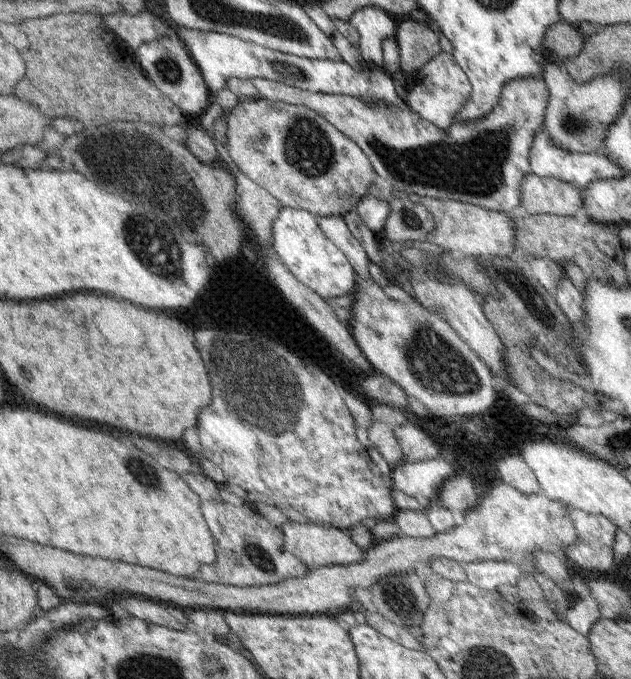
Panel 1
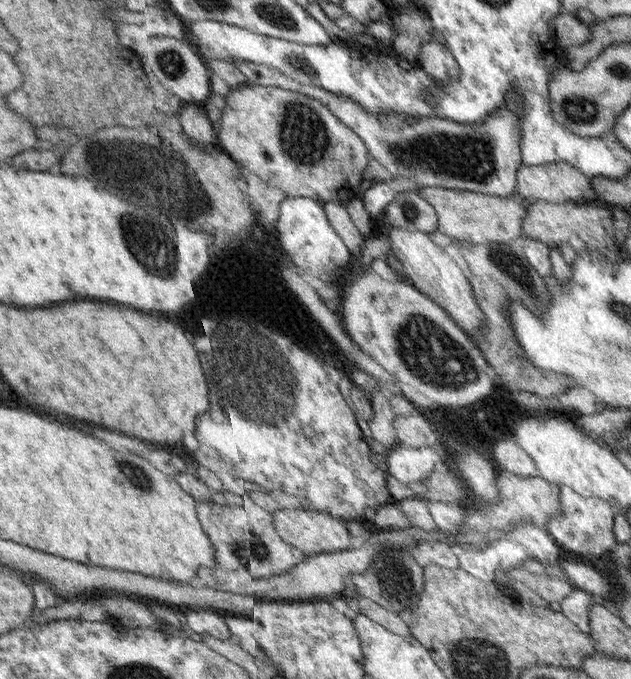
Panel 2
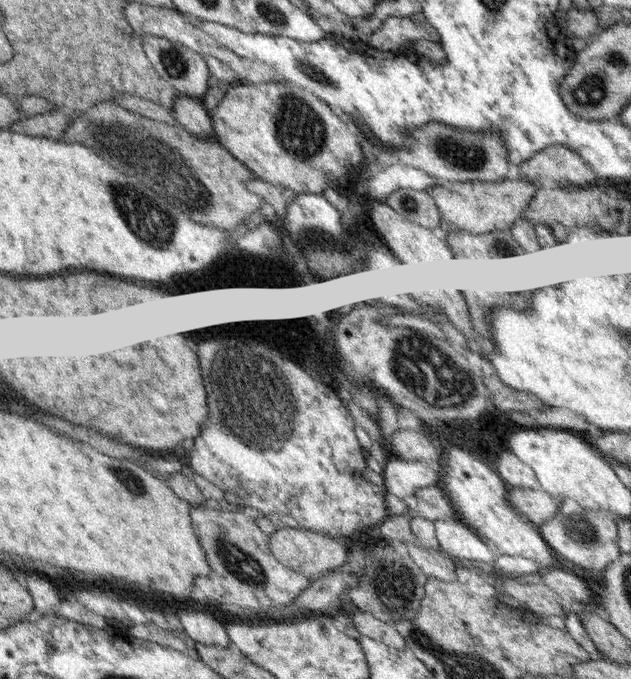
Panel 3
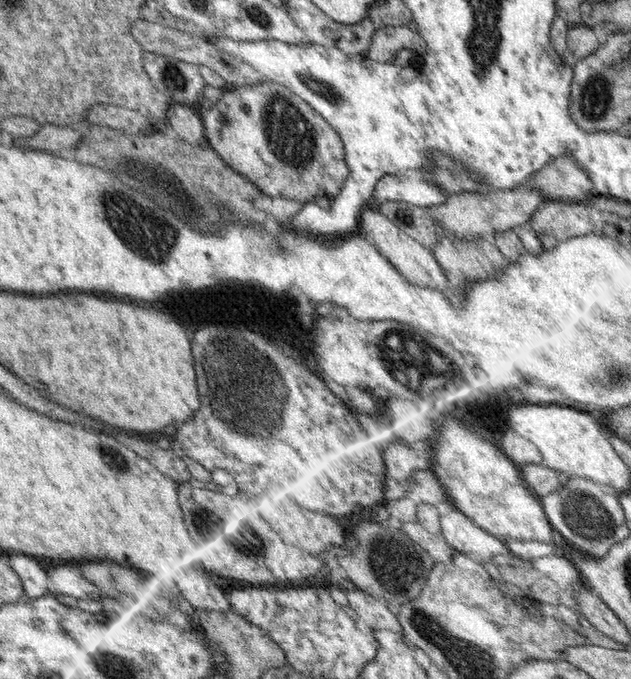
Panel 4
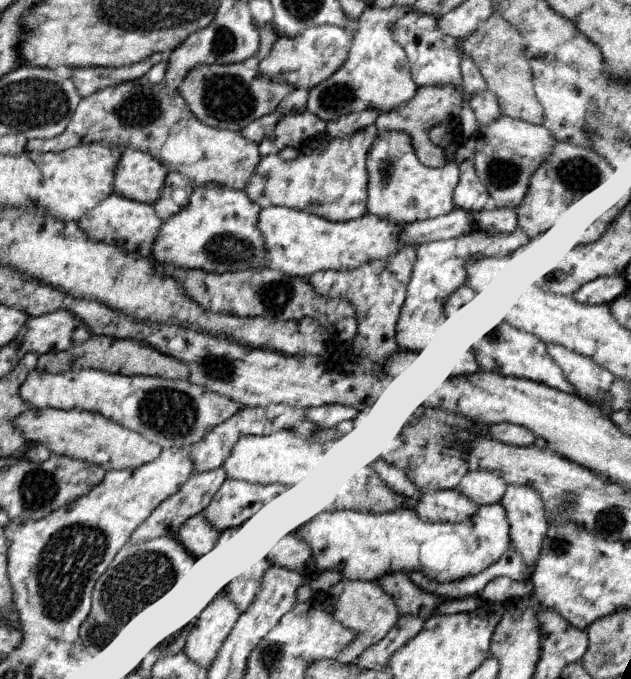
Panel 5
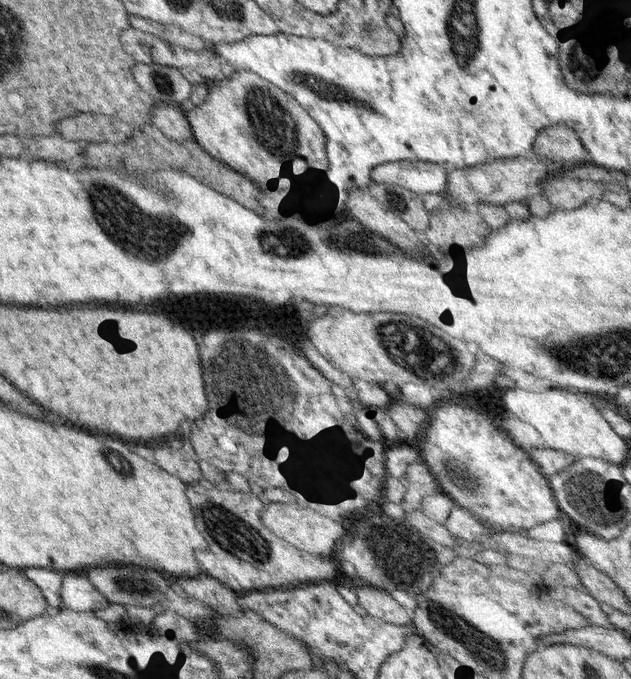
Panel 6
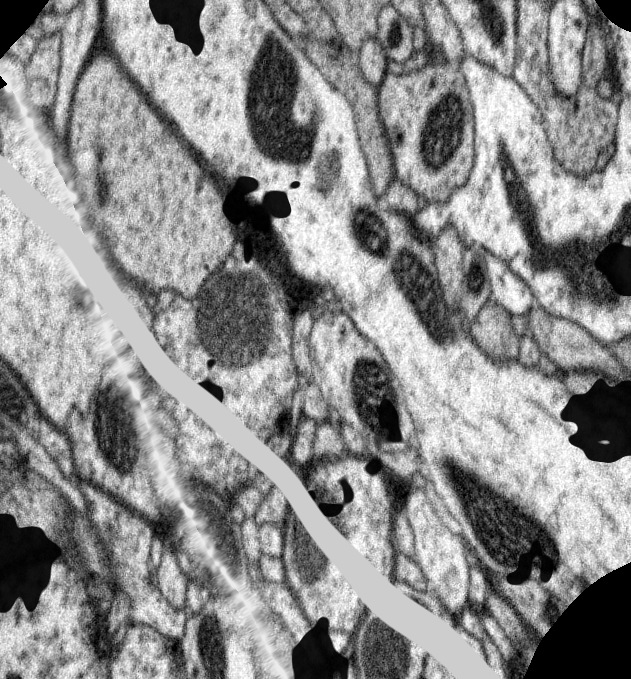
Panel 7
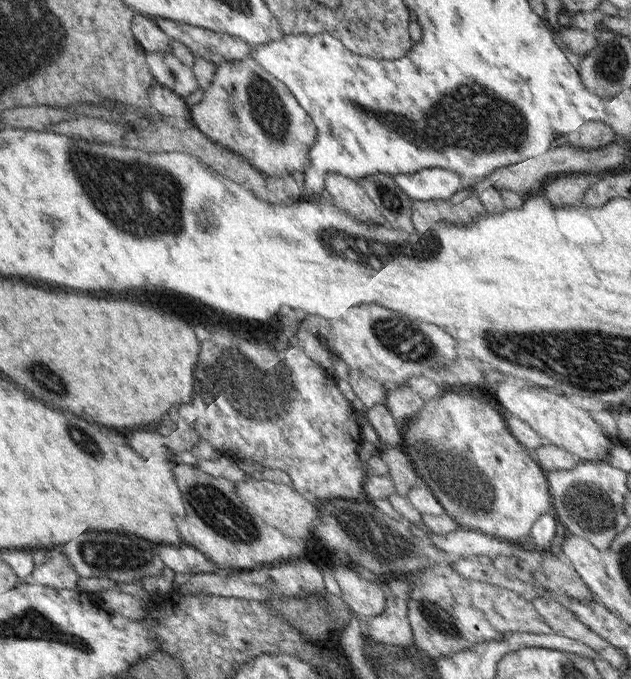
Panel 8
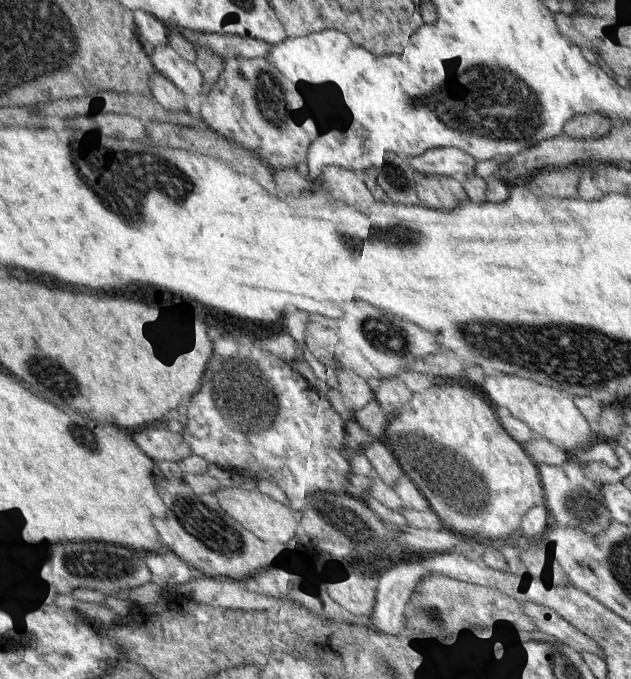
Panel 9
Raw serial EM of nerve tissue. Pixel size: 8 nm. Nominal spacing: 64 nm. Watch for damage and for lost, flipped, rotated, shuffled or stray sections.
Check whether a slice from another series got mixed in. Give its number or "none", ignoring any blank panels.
5

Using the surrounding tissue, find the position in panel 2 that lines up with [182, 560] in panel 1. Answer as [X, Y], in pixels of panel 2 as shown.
[183, 569]

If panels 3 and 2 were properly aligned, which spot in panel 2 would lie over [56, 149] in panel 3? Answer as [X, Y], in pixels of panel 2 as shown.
[59, 175]

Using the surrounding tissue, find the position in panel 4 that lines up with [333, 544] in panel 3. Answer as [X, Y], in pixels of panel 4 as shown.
[336, 526]

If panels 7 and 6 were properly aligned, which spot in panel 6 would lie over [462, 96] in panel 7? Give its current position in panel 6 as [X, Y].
[253, 77]

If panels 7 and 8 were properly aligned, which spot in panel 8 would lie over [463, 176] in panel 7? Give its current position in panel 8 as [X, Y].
[318, 139]

